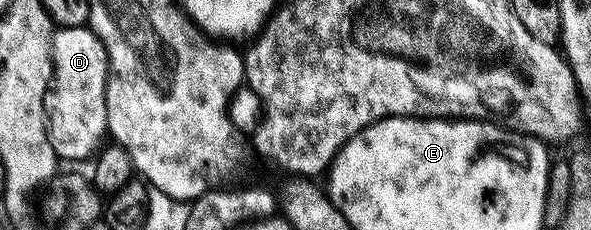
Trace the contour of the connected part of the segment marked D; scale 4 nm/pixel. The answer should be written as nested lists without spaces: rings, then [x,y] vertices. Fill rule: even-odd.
[[[80,25],[70,29],[61,27],[54,32],[51,112],[47,124],[49,142],[62,162],[92,158],[106,140],[105,84],[109,82],[110,72],[105,44],[93,34],[92,29]]]

